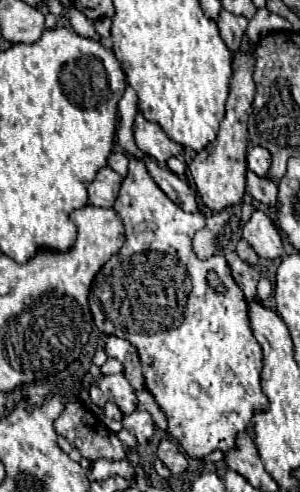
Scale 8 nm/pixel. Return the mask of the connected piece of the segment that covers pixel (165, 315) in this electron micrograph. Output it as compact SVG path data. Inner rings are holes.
M129 161L129 173L123 179L119 197L113 207L125 223L127 239L117 251L117 259L109 259L91 285L89 309L93 321L101 333L127 339L137 347L145 389L155 397L161 411L165 413L169 435L179 441L191 459L203 459L213 451L227 451L235 447L235 435L249 429L253 411L267 407L267 397L261 393L259 385L259 373L263 365L261 347L249 329L243 291L233 281L223 255L213 255L209 259L199 259L195 255L193 235L205 227L205 215L185 213L177 203L173 203L149 177L143 161ZM143 221L155 225L151 241L137 239L135 229ZM211 269L223 279L227 287L225 295L209 289L207 271Z

